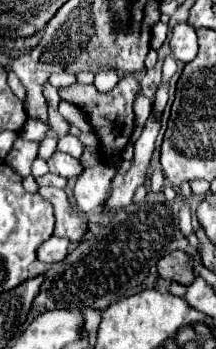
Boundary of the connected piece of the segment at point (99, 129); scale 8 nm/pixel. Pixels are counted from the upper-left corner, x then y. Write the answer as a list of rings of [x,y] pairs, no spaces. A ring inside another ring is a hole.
[[[127,74],[127,76],[121,78],[119,84],[117,84],[113,90],[109,90],[109,92],[99,92],[93,84],[79,84],[79,82],[75,82],[75,84],[67,86],[67,88],[61,88],[61,90],[59,90],[59,96],[61,96],[63,100],[71,102],[73,106],[77,106],[77,108],[87,116],[87,120],[89,120],[89,124],[91,124],[95,136],[99,138],[99,144],[101,144],[99,154],[101,154],[101,158],[103,158],[107,164],[113,164],[115,168],[119,168],[121,162],[123,162],[123,158],[121,158],[119,154],[125,150],[125,146],[129,144],[129,138],[131,138],[133,130],[135,130],[133,100],[139,96],[139,92],[141,92],[139,80],[137,80],[135,76],[131,76],[131,74]]]

